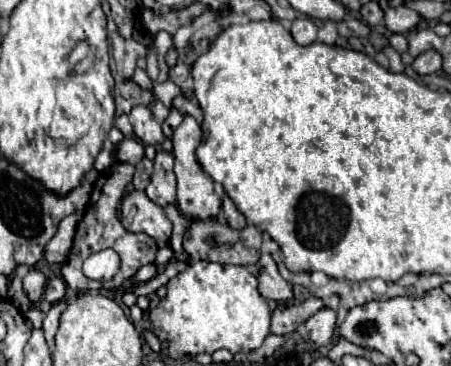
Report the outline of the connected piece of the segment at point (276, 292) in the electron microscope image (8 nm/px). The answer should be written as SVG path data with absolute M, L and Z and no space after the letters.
M261 255L259 267L261 267L261 271L259 271L259 293L265 299L287 301L293 297L291 285L279 275L277 263L273 261L271 255Z

